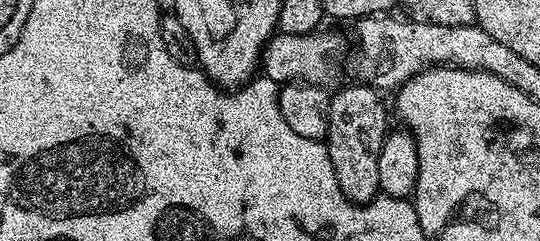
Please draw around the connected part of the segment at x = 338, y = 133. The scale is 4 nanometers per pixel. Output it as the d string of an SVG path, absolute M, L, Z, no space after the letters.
M353 82L350 88L334 91L329 102L329 125L324 143L331 154L339 190L343 190L352 204L367 205L379 192L379 150L387 135L385 104L381 96L378 89L364 82Z

